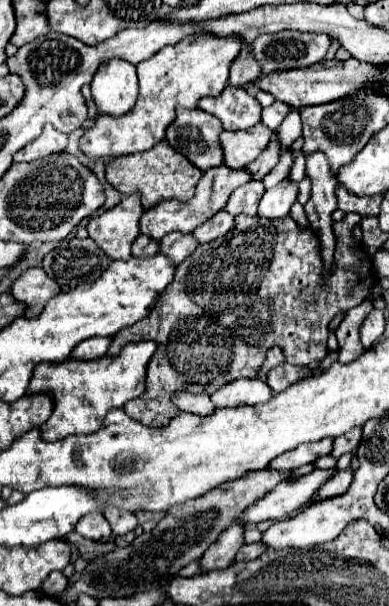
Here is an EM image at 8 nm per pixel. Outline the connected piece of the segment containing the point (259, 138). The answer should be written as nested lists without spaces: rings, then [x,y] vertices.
[[[263,123],[247,131],[223,131],[219,135],[219,143],[223,149],[223,165],[229,169],[245,169],[261,151],[267,147],[267,139],[271,139],[271,129]]]

